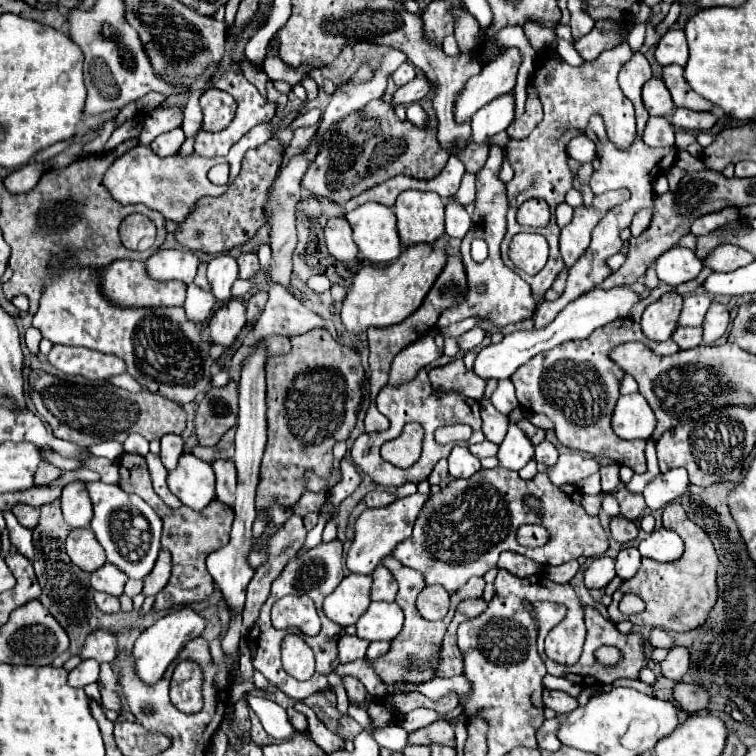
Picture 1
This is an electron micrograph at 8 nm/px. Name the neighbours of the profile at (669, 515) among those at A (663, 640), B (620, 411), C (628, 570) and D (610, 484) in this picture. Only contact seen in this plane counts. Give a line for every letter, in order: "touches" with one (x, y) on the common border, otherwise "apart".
A: touches (659, 628)
B: apart
C: touches (636, 572)
D: apart

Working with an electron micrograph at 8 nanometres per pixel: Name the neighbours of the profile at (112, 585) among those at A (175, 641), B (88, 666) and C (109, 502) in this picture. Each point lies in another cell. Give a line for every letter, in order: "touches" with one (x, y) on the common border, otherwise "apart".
A: apart
B: apart
C: touches (117, 568)

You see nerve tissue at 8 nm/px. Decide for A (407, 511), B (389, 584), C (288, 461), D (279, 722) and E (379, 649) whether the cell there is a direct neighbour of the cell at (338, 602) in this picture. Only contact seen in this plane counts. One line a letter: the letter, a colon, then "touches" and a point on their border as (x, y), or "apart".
A: touches (361, 574)
B: touches (371, 587)
C: apart
D: apart
E: apart

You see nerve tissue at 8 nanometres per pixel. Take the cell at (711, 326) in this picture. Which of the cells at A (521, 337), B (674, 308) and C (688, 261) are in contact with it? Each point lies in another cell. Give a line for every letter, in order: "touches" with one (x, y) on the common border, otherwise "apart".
A: apart
B: apart
C: apart

